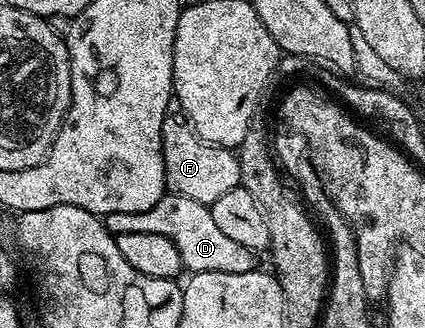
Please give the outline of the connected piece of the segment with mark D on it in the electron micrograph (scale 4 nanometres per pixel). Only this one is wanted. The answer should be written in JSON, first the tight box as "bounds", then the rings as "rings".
{"bounds":[103,192,257,275],"rings":[[[165,192],[164,196],[150,207],[150,211],[137,213],[110,213],[103,218],[104,226],[112,234],[146,231],[150,235],[166,235],[174,247],[178,247],[178,255],[182,259],[184,269],[189,274],[222,271],[230,275],[242,275],[246,271],[257,268],[257,254],[230,239],[221,228],[214,223],[211,208],[198,199],[186,199],[186,195]]]}

